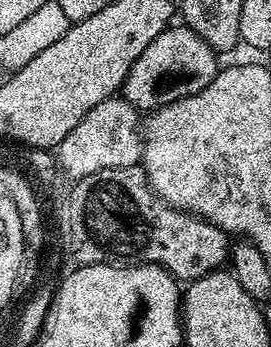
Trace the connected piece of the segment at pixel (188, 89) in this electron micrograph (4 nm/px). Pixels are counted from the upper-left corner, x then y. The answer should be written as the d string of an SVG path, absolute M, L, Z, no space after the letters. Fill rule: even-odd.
M169 24L165 30L158 32L158 36L154 36L154 40L150 40L150 44L146 44L146 52L134 60L123 84L122 96L137 111L155 111L170 102L202 92L202 88L214 80L218 69L216 58L217 51L211 50L206 40L202 40L202 36L198 36L191 28L183 24ZM167 74L185 74L185 78L174 83L172 90L160 90L160 81Z

